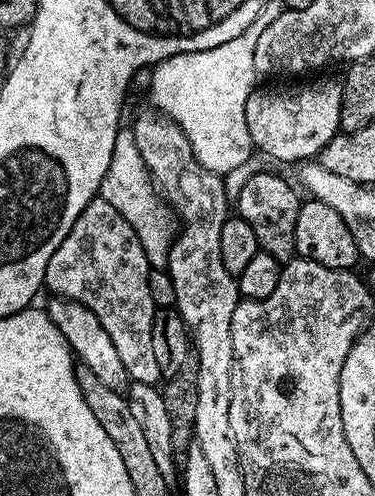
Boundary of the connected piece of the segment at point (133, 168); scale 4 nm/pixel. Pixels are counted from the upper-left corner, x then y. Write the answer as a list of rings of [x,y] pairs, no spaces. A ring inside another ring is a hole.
[[[122,128],[116,133],[114,152],[110,156],[110,168],[106,168],[99,197],[104,198],[106,204],[110,204],[110,208],[118,208],[118,212],[130,224],[130,228],[134,228],[148,257],[149,267],[167,267],[168,253],[172,250],[178,226],[177,223],[172,223],[173,211],[164,201],[156,183],[152,181],[152,175],[142,160],[142,152],[134,140],[131,128]]]

